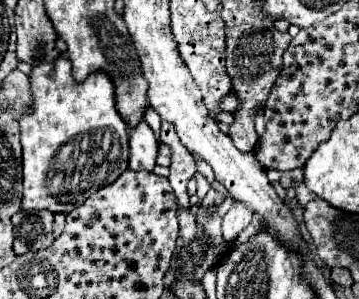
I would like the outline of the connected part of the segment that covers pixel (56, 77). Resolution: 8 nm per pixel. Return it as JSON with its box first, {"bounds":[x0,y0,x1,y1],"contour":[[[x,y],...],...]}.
{"bounds":[20,56,128,212],"contour":[[[64,56],[54,62],[38,64],[32,70],[32,94],[34,106],[30,114],[20,120],[22,158],[24,158],[24,198],[22,210],[50,210],[50,212],[72,212],[82,204],[94,190],[112,184],[128,168],[128,130],[114,104],[114,86],[104,72],[90,74],[82,84],[72,78],[72,62]]]}

